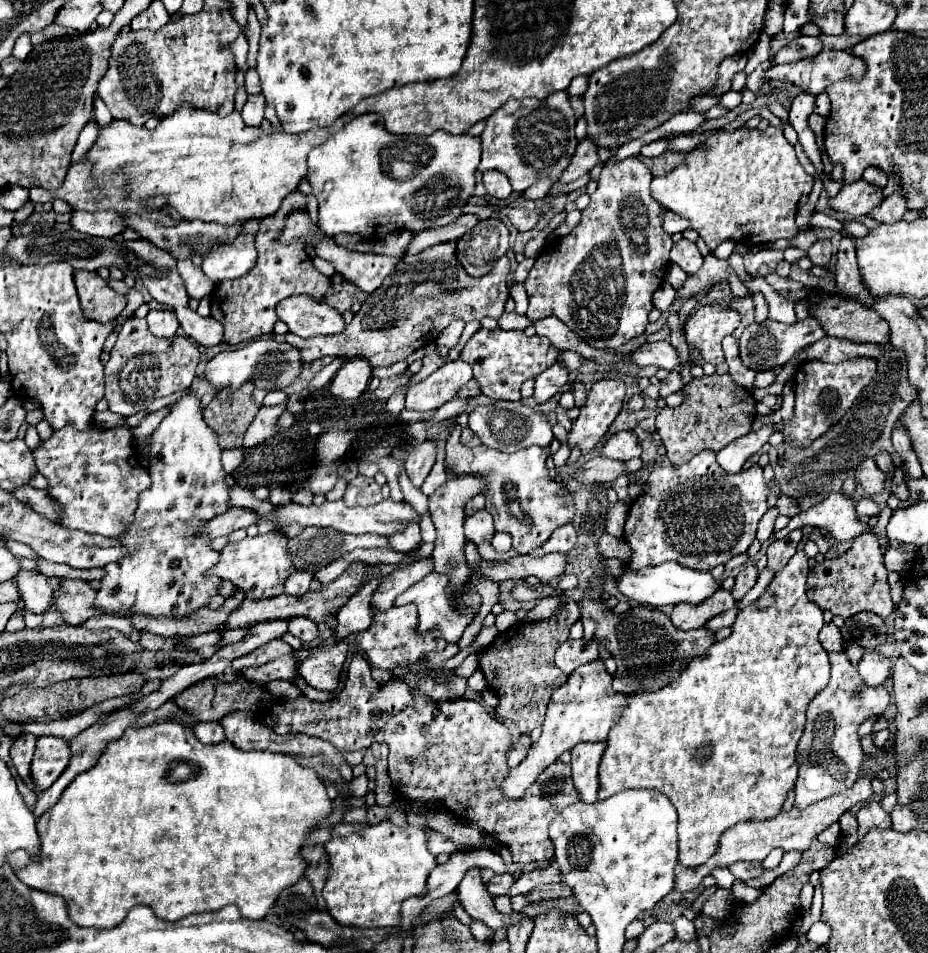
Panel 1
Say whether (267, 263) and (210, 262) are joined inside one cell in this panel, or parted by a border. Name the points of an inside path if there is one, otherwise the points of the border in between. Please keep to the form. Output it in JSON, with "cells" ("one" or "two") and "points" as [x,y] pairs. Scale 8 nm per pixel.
{"cells":"two","points":[[216,284],[220,283],[220,281],[236,280],[254,268],[257,261],[256,235],[260,229],[260,221],[263,220]]}

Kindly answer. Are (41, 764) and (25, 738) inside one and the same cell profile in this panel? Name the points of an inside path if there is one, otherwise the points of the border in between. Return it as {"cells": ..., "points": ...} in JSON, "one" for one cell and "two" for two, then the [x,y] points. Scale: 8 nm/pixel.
{"cells":"two","points":[[37,738],[37,745],[35,748],[35,753],[31,764],[31,776],[32,779],[35,781],[35,784],[43,792]]}

